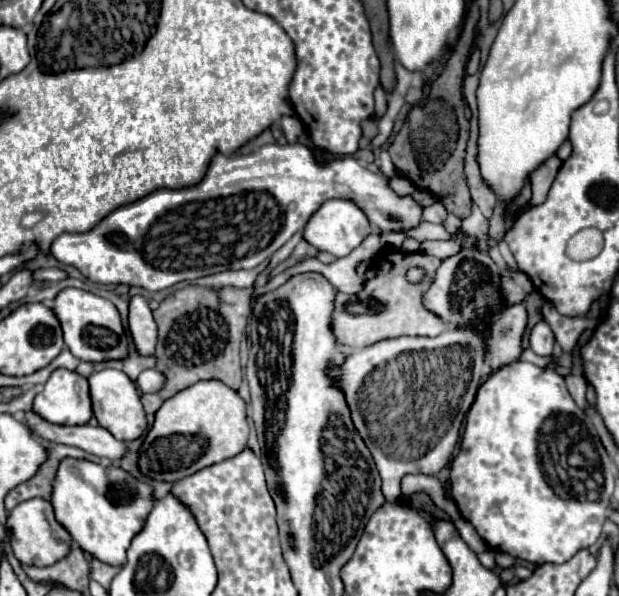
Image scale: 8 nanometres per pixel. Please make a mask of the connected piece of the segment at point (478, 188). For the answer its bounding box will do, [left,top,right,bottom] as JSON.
[465,105,497,217]

